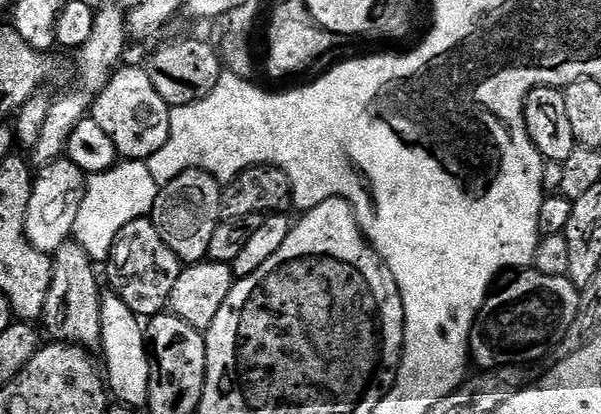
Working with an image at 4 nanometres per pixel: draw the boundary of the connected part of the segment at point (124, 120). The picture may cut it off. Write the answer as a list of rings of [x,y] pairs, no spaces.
[[[120,66],[112,74],[110,81],[95,97],[95,103],[89,112],[89,118],[101,125],[103,132],[113,141],[116,152],[124,160],[146,160],[165,141],[169,141],[169,125],[171,124],[171,108],[153,89],[153,81],[149,81],[149,73],[142,67]]]

